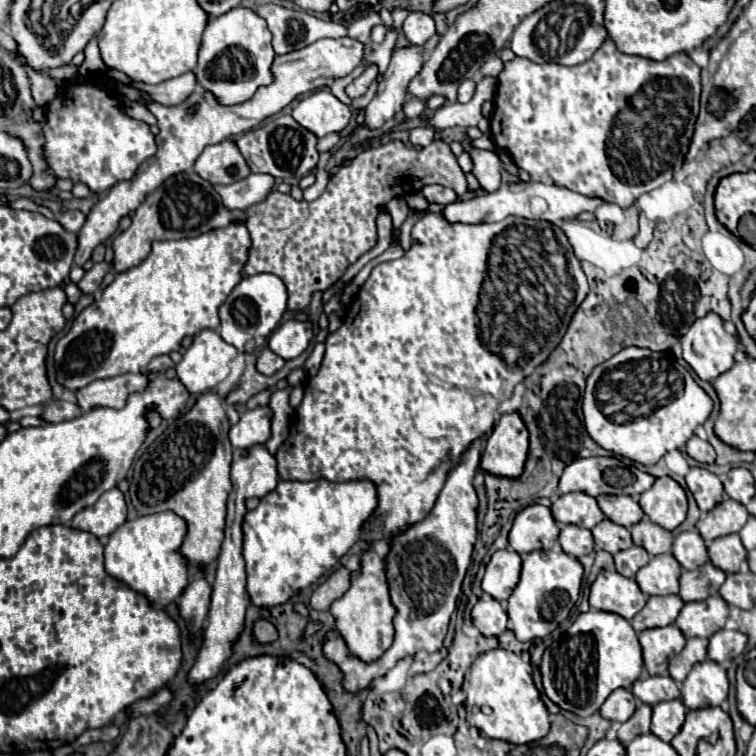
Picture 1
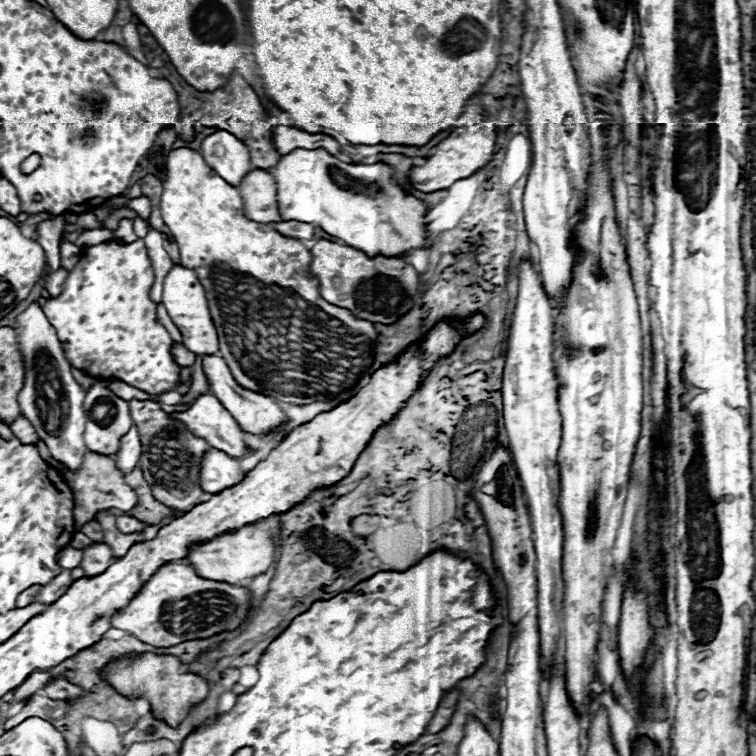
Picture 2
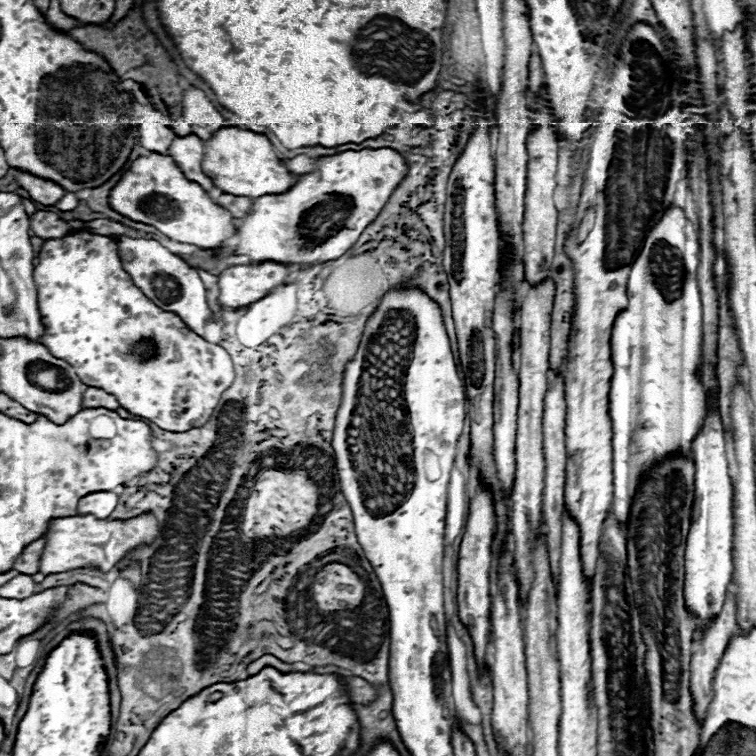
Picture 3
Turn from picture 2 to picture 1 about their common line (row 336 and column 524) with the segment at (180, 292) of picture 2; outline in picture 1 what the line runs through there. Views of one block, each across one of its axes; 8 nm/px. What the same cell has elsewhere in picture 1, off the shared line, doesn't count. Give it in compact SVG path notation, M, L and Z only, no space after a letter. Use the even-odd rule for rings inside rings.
M512 182L512 184L502 184L500 190L494 194L482 194L474 196L470 200L458 200L446 204L440 214L446 218L446 222L462 222L462 224L482 224L482 222L500 222L506 216L520 216L520 218L532 218L532 220L546 220L546 222L556 222L556 220L568 220L574 218L576 214L588 210L596 210L602 204L600 198L588 198L576 192L570 192L566 188L558 186L546 186L540 182Z

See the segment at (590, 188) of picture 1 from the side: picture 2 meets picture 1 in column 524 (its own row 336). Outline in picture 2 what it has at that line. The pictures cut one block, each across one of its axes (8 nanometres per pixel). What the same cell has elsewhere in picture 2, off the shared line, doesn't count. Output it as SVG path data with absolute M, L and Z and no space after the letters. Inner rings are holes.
M138 238L136 242L130 244L108 240L96 246L82 248L82 254L78 254L74 270L66 276L66 286L62 294L58 298L50 298L44 304L44 314L56 328L64 354L74 368L98 378L122 380L150 396L156 396L158 400L172 390L184 396L190 390L192 378L180 382L180 366L174 362L174 356L170 352L174 340L156 316L156 302L150 300L152 284L154 270L144 240Z

